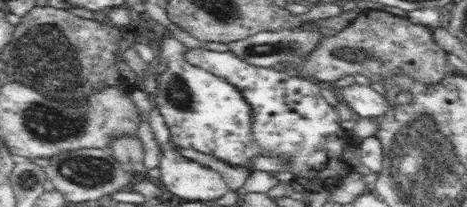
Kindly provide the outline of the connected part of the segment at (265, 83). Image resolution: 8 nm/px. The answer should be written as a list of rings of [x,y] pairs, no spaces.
[[[192,49],[186,53],[186,59],[198,69],[226,79],[238,89],[238,93],[242,93],[246,105],[252,109],[252,137],[264,157],[286,157],[292,163],[288,173],[318,179],[326,189],[338,183],[340,175],[352,173],[352,169],[340,161],[338,153],[346,141],[354,139],[352,135],[342,137],[346,133],[338,127],[338,113],[324,101],[316,85],[288,77],[286,71],[252,67],[252,63],[244,63],[244,59],[238,59],[232,53]]]

